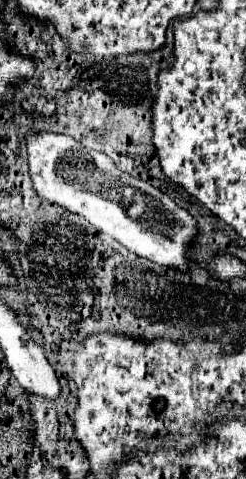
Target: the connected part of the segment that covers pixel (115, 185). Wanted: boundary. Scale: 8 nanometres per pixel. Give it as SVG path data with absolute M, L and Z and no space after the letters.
M29 131L25 141L29 177L41 199L87 219L101 233L111 235L139 257L187 271L185 251L197 233L197 225L195 219L177 207L163 191L123 173L105 153L87 149L69 135Z

